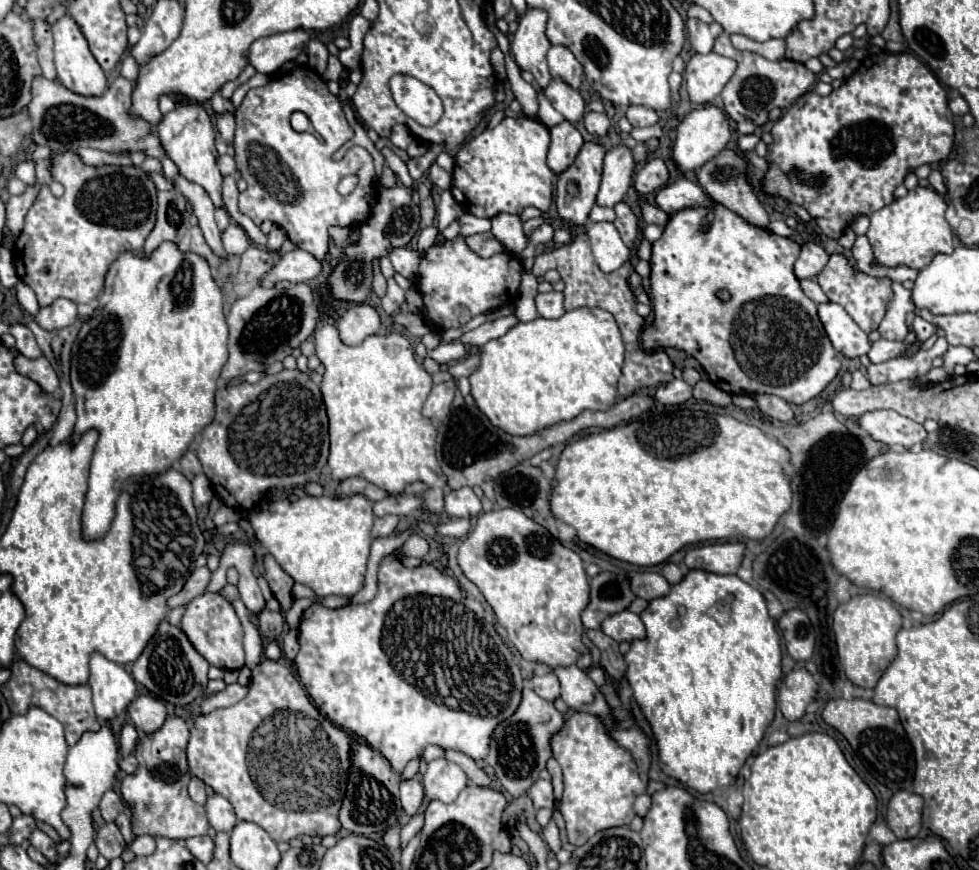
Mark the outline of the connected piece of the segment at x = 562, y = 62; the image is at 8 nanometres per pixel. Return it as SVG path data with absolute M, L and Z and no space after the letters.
M550 47L548 65L552 77L560 77L572 89L578 89L582 83L582 65L566 47Z

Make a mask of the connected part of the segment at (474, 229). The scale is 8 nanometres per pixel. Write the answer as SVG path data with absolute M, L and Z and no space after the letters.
M464 213L460 217L460 235L462 237L484 233L484 231L490 231L490 221L488 219L480 219L480 217L470 215L470 213Z

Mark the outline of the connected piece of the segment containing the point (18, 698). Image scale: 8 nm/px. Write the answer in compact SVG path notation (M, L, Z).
M22 659L12 665L12 675L10 681L2 687L2 693L6 695L6 701L10 703L10 711L14 715L24 715L28 713L30 707L40 707L48 715L56 717L64 727L66 727L66 741L68 745L76 745L80 737L86 731L100 731L102 723L98 721L92 705L92 691L88 685L64 685L56 681L54 677L30 667Z

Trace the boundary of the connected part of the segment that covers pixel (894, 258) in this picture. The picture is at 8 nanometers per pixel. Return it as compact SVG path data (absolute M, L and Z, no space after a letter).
M916 187L906 197L892 201L870 215L870 229L866 233L876 267L912 267L922 269L936 253L954 251L954 235L946 217L946 201L930 187Z

